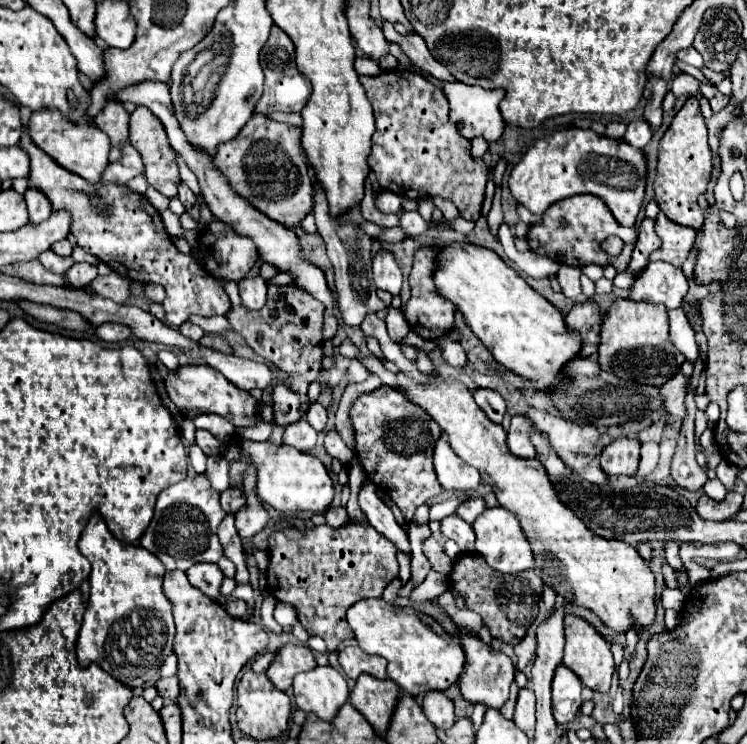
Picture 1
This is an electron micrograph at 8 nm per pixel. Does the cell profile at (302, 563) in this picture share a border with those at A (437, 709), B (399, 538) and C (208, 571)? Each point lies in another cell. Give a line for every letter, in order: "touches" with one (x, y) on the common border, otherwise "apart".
A: apart
B: touches (384, 536)
C: apart

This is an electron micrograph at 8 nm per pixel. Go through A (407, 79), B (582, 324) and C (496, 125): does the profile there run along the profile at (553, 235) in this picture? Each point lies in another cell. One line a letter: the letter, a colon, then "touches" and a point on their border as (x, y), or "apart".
A: apart
B: apart
C: apart

